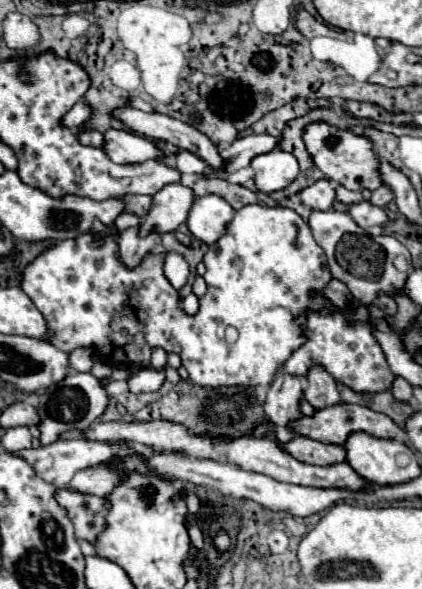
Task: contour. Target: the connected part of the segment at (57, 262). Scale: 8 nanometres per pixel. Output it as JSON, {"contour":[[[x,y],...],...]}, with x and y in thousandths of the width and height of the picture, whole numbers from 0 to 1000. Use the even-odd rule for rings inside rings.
{"contour":[[[607,346],[559,357],[536,397],[512,407],[488,428],[483,445],[493,458],[483,472],[493,482],[493,496],[474,506],[474,523],[460,537],[445,537],[431,526],[422,499],[450,465],[441,438],[422,428],[403,428],[398,435],[389,428],[355,428],[332,441],[322,455],[308,458],[284,441],[275,407],[280,397],[284,394],[275,384],[223,377],[209,394],[128,414],[123,421],[104,424],[85,441],[62,448],[52,458],[47,489],[100,530],[109,553],[118,557],[114,581],[123,581],[137,594],[156,601],[166,601],[175,591],[218,591],[227,608],[237,608],[237,591],[246,601],[251,587],[251,601],[256,591],[265,591],[265,618],[289,618],[294,608],[299,615],[336,625],[355,618],[360,594],[389,587],[393,598],[417,598],[431,608],[431,621],[445,628],[450,645],[469,655],[635,655],[659,625],[687,608],[687,601],[725,581],[725,530],[758,530],[768,537],[801,530],[829,543],[872,547],[867,520],[848,520],[844,526],[796,523],[782,509],[754,499],[763,489],[777,486],[787,465],[777,458],[768,424],[739,404],[739,390],[730,390],[730,380],[687,353],[635,353]],[[223,404],[237,404],[237,421],[218,418]],[[536,553],[555,553],[569,567],[555,584],[540,584],[531,577]]]}

